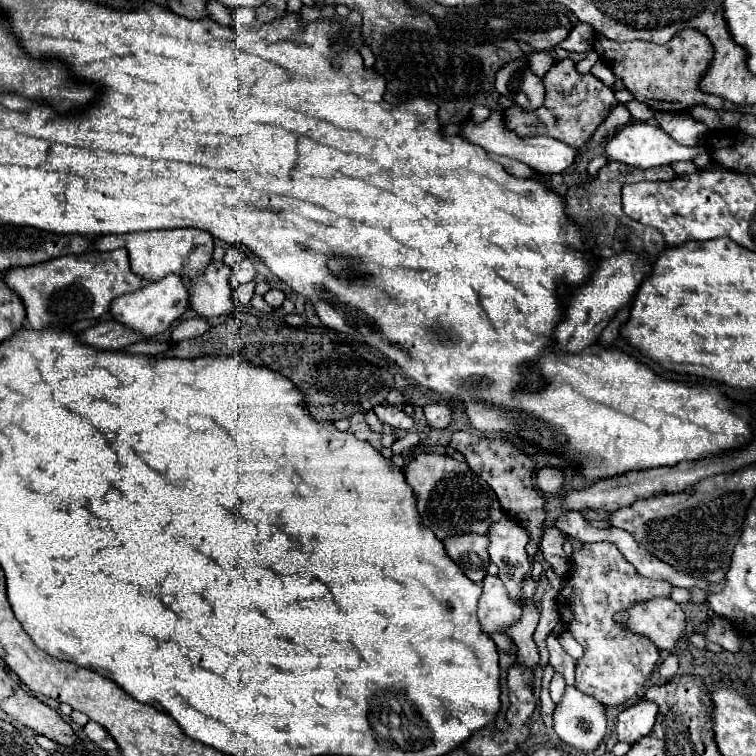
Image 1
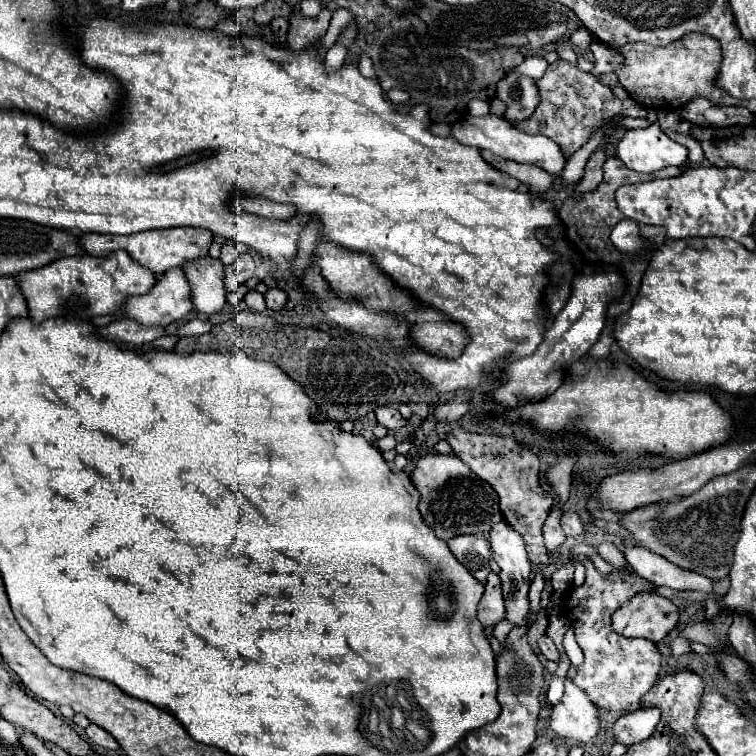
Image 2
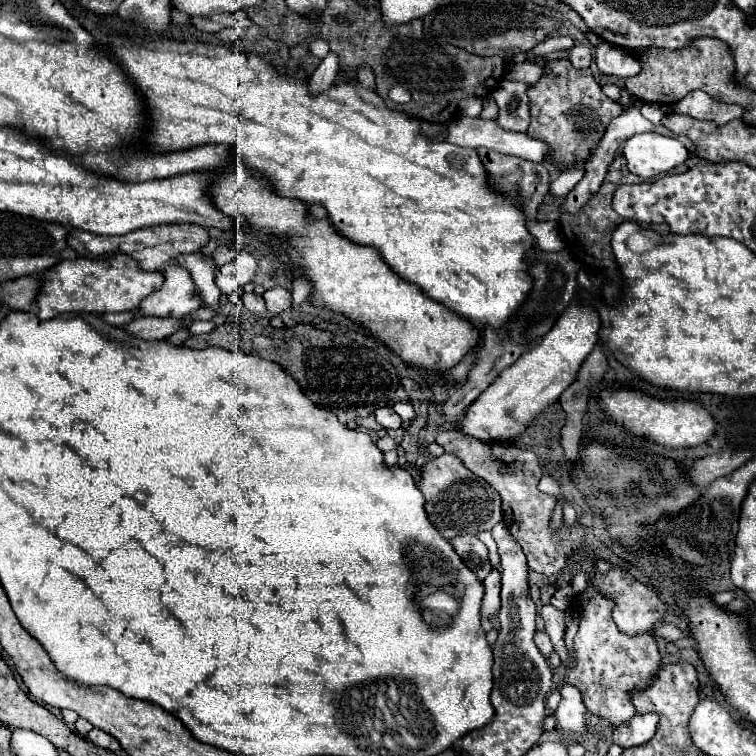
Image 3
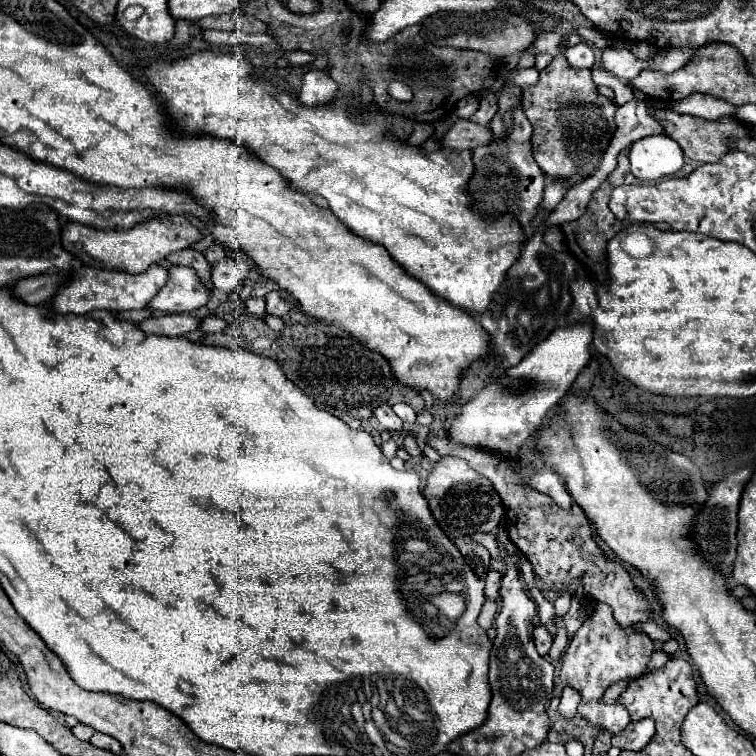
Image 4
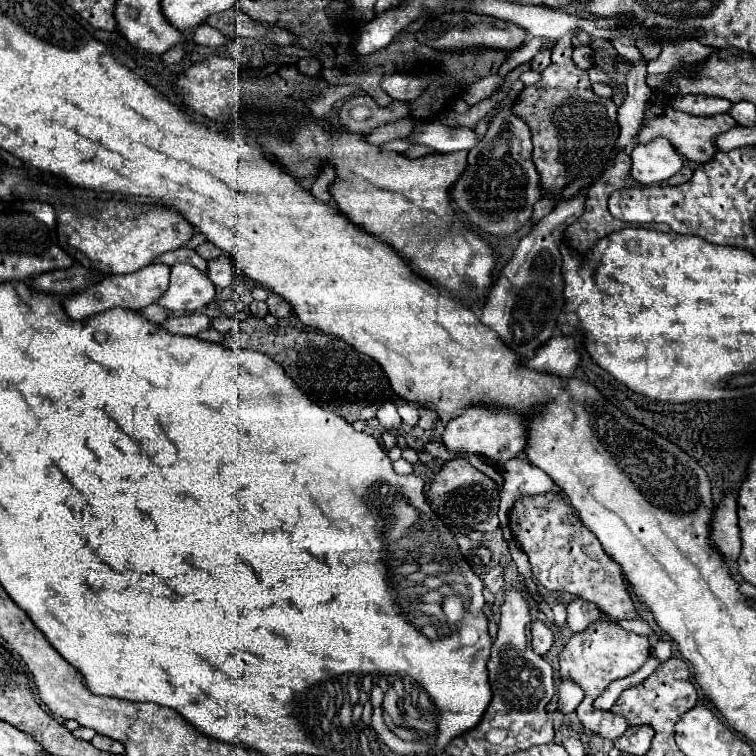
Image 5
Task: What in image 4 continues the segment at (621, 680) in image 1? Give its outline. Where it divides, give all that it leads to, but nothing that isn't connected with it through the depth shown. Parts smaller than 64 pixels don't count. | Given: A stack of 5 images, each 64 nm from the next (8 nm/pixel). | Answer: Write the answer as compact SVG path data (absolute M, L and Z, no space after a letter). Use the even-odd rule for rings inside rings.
M596 602L592 616L574 634L574 638L570 640L560 660L562 662L562 670L560 670L562 684L572 686L582 694L578 714L584 720L588 720L592 726L604 728L610 734L622 732L624 728L612 728L612 706L600 704L600 698L610 684L622 678L628 678L628 676L638 678L646 670L652 652L654 652L654 644L646 634L636 634L636 632L630 632L630 628L622 628L612 618L612 610Z

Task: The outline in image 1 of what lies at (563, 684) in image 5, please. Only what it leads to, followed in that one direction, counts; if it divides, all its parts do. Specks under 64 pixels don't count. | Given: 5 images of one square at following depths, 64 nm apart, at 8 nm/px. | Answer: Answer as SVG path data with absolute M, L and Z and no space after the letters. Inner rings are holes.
M566 686L564 698L556 704L552 728L574 750L594 752L606 734L606 708L576 686Z

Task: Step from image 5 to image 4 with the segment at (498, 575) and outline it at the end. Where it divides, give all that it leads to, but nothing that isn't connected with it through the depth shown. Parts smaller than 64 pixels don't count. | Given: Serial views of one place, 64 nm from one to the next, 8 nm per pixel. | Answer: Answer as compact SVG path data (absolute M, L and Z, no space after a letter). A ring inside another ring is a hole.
M490 570L488 574L486 574L486 578L484 578L484 582L486 582L486 588L484 588L484 592L486 592L486 596L488 598L494 598L494 600L498 600L498 590L500 590L500 572L496 572L496 570Z

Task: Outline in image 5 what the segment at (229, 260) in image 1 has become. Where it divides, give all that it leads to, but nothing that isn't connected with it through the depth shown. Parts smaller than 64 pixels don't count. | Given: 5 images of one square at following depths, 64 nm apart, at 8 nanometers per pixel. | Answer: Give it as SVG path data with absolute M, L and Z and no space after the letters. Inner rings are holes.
M204 242L204 244L200 244L198 248L196 248L197 252L200 252L200 256L204 256L206 260L212 260L212 258L218 258L222 252L220 252L220 248L216 246L216 244L212 244L212 242Z

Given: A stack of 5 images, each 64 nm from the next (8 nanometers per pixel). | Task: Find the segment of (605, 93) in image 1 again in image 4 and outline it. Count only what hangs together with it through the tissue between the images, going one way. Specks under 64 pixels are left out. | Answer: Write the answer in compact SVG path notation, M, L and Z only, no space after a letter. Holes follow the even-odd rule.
M560 42L558 48L560 54L540 72L538 84L522 90L522 108L534 128L532 144L536 164L546 176L564 180L572 188L596 172L608 148L608 138L612 138L616 104L596 92L590 70L576 70L568 64L564 56L566 42Z

